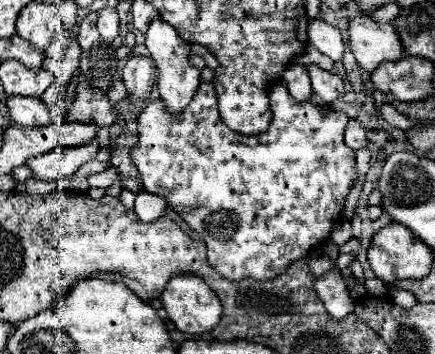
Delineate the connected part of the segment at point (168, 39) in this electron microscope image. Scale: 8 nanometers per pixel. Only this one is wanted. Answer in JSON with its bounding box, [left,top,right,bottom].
[145,17,201,113]

